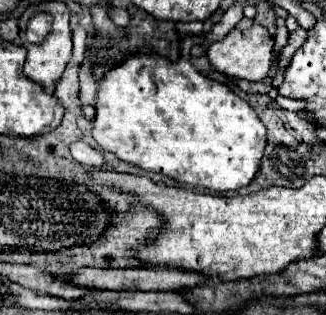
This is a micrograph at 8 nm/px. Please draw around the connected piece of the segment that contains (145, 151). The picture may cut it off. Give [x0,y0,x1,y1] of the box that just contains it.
[93,54,267,192]

